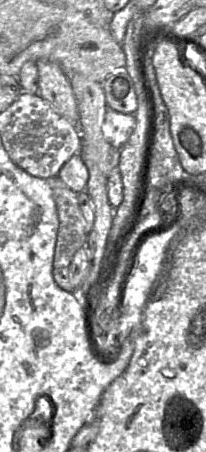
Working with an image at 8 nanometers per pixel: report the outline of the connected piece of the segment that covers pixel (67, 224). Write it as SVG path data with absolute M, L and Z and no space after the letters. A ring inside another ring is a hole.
M59 176L45 179L56 203L59 228L54 250L52 276L64 291L77 293L70 280L70 264L78 249L87 244L86 222L78 193L69 188Z

